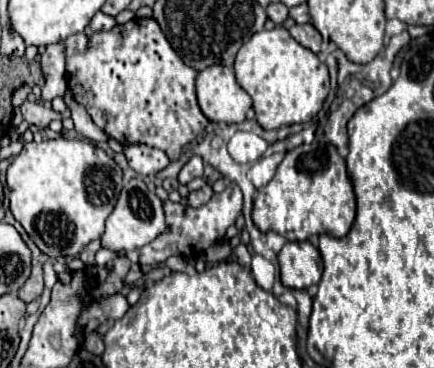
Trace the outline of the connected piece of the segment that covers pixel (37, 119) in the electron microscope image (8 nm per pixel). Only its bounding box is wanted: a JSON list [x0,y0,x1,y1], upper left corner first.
[20,100,58,130]

